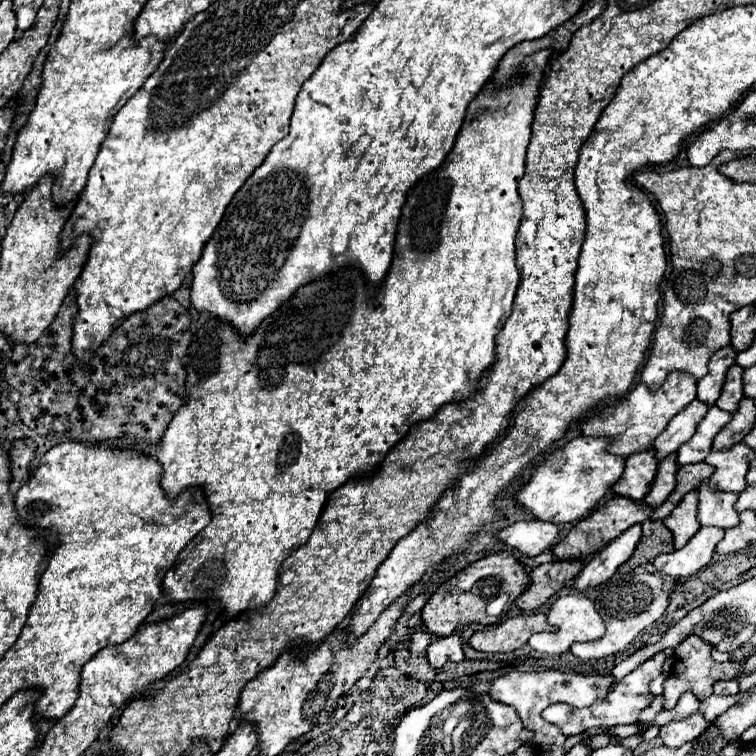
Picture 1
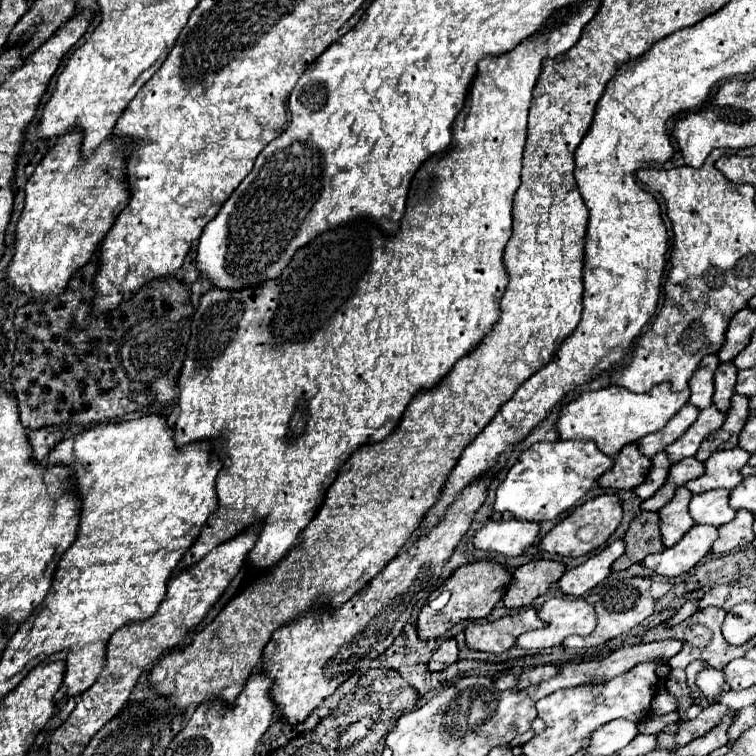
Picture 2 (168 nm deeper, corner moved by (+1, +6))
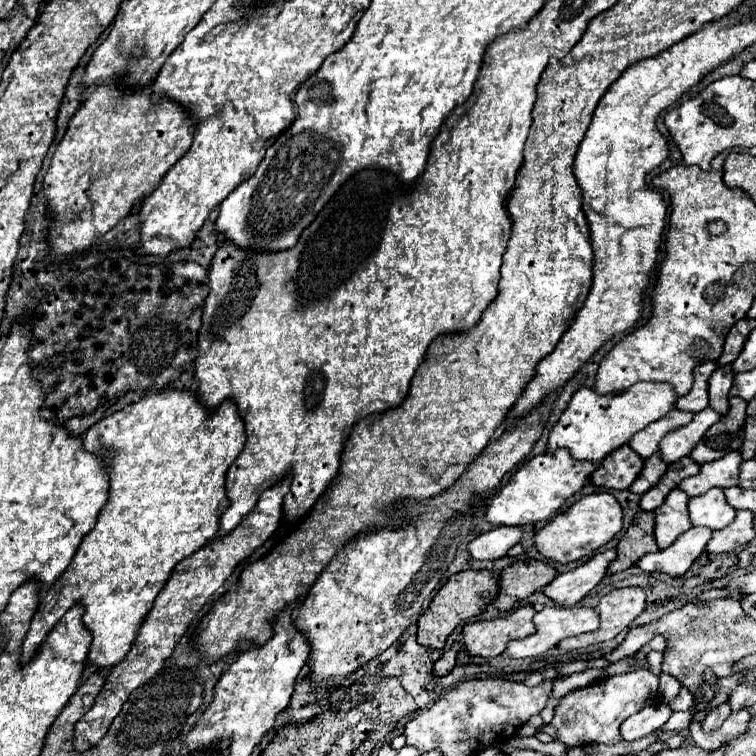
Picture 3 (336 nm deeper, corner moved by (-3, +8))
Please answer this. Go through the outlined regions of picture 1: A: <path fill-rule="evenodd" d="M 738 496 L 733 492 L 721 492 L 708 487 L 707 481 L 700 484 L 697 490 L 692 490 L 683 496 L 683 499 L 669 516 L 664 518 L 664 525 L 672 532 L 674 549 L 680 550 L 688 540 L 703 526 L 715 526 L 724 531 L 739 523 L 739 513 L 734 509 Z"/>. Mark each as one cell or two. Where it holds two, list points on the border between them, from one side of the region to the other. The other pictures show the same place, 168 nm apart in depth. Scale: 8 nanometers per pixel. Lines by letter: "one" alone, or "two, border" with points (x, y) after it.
A: two, border (697, 490), (696, 517), (701, 526)

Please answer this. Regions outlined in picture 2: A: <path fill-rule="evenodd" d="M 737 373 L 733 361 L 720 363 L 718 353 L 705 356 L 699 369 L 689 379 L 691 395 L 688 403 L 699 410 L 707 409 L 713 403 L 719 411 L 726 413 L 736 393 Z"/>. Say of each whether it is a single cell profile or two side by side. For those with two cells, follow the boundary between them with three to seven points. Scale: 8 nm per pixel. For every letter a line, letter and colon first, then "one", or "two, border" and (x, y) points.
A: two, border (720, 363), (713, 377), (714, 391), (712, 402)

